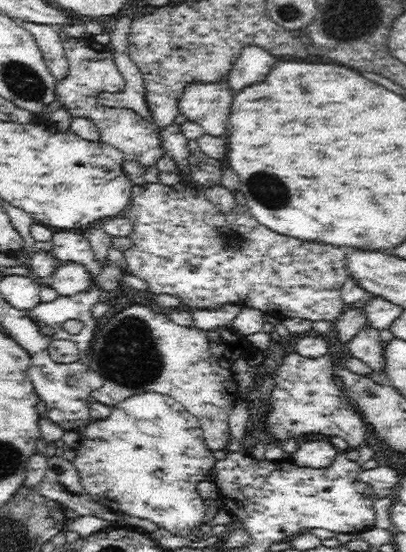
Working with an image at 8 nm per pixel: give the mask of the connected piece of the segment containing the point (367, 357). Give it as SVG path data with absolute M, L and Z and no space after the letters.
M366 325L347 343L349 353L367 363L373 372L384 370L384 345L380 331Z

